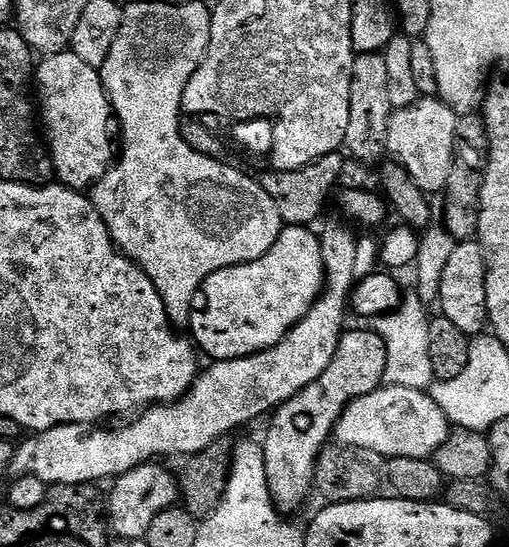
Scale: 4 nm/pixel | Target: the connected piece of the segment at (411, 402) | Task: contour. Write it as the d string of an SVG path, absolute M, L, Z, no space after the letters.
M383 385L346 405L334 428L335 442L351 449L382 455L384 459L431 458L447 441L452 426L425 390Z

